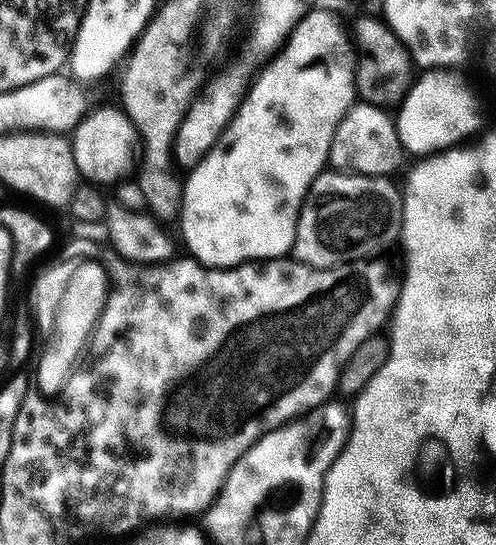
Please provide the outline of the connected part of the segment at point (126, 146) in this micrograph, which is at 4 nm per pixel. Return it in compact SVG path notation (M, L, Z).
M119 107L95 108L84 115L70 133L74 162L85 181L97 186L115 186L133 171L137 163L138 137L128 115Z

